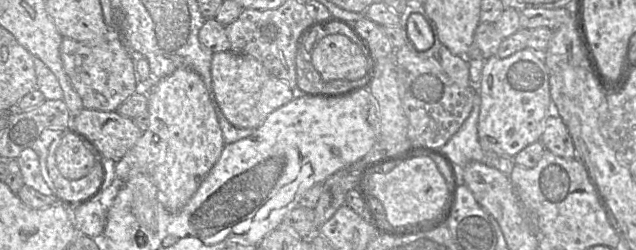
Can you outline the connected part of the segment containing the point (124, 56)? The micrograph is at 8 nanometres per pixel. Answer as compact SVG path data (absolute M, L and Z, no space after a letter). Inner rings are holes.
M109 36L104 43L96 46L90 46L63 37L60 52L64 71L69 78L72 87L80 96L85 109L116 112L123 102L140 90L140 81L136 75L134 57L116 36Z

